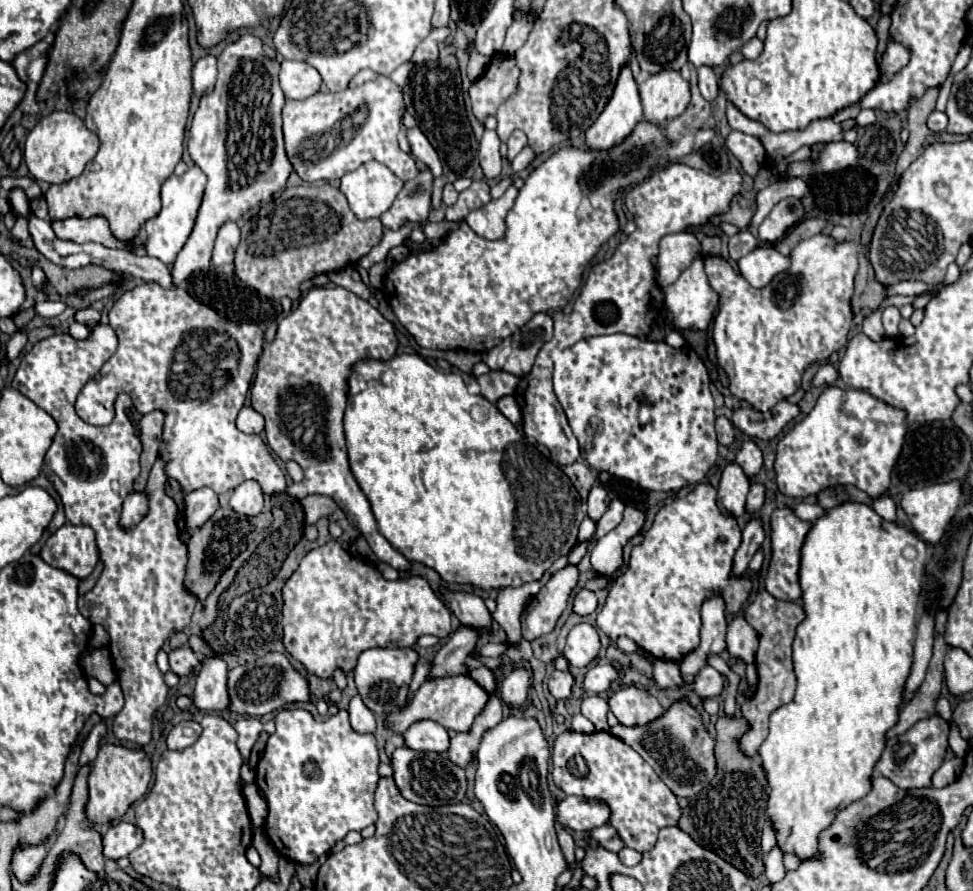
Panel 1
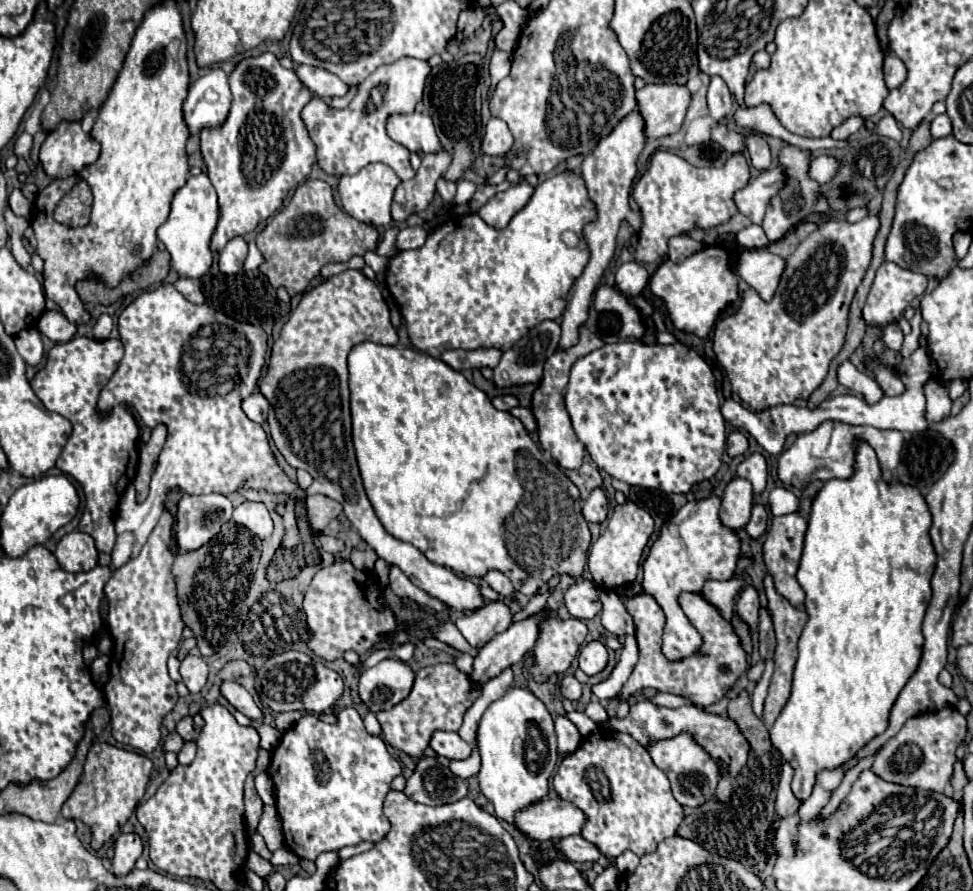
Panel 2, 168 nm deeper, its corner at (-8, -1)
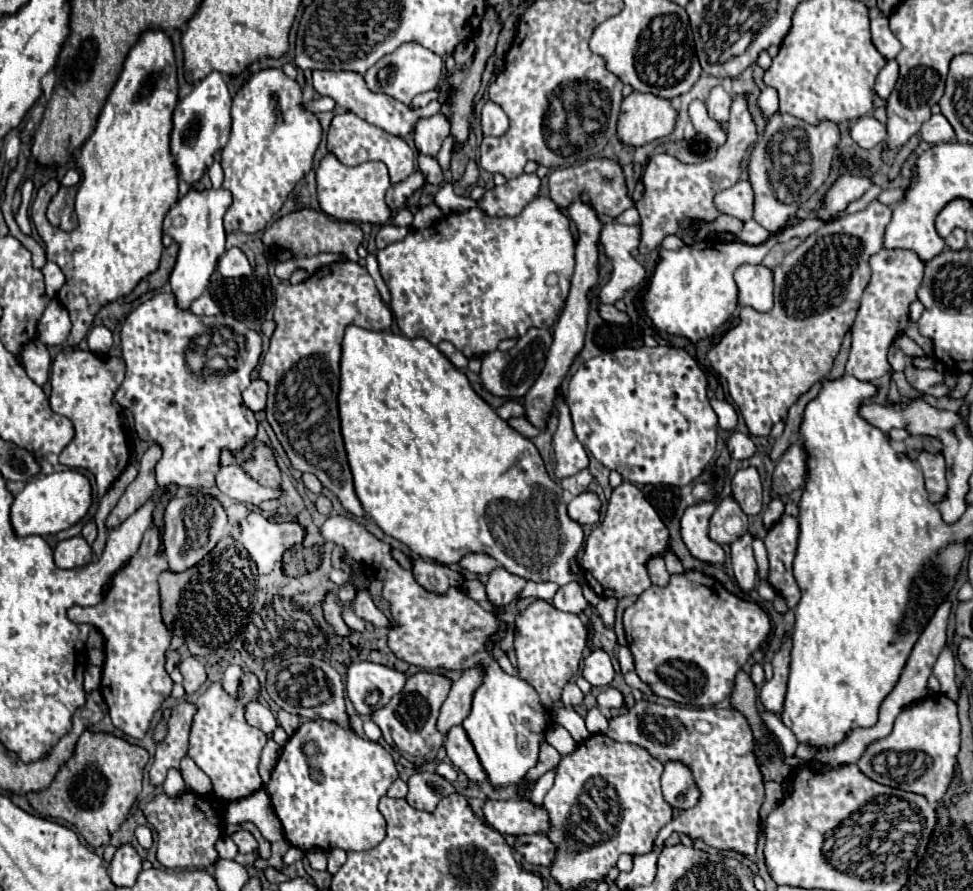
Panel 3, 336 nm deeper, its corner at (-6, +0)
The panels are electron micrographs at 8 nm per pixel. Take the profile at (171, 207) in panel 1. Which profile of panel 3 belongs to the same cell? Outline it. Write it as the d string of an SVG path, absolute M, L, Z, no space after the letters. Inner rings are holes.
M208 189L208 191L190 191L186 197L178 199L178 203L168 211L164 219L164 233L172 235L172 239L180 245L176 267L170 275L170 287L178 301L180 309L190 309L192 301L198 299L216 269L218 257L224 253L226 233L222 225L222 217L226 209L230 207L230 191L228 189ZM176 219L182 219L180 225L176 225Z

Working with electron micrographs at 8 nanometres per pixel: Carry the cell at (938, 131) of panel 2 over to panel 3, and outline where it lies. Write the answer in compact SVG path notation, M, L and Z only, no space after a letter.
M932 115L920 129L920 135L926 143L938 145L938 143L950 143L956 139L956 133L948 119L944 115Z

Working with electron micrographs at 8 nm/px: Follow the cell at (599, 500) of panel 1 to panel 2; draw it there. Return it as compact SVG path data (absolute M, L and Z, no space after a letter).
M596 488L582 506L582 514L588 522L604 522L608 514L608 498L602 488Z

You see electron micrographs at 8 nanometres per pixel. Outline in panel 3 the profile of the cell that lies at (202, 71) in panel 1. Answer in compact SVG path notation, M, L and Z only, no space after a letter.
M210 73L206 79L196 83L196 87L186 95L174 109L172 117L172 133L170 133L170 153L174 157L174 167L178 171L178 179L194 185L202 179L208 167L214 161L214 153L220 151L230 139L230 93L226 81L220 73Z

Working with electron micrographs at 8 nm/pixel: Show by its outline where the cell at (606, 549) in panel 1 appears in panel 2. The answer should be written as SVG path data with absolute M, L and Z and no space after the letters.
M626 502L622 506L616 506L614 514L606 526L606 532L590 548L588 568L590 568L594 582L604 590L612 590L612 588L632 582L638 574L642 550L644 550L652 530L654 530L654 520L644 508L636 506L634 502Z

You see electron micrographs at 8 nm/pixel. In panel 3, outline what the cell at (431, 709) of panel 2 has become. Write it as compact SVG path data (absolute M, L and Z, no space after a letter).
M416 673L406 679L404 689L382 709L372 713L372 721L382 729L384 739L400 751L402 757L412 761L414 765L422 765L426 761L432 761L442 745L442 735L436 729L436 719L440 705L444 703L448 691L450 691L450 681L442 675L434 673Z

